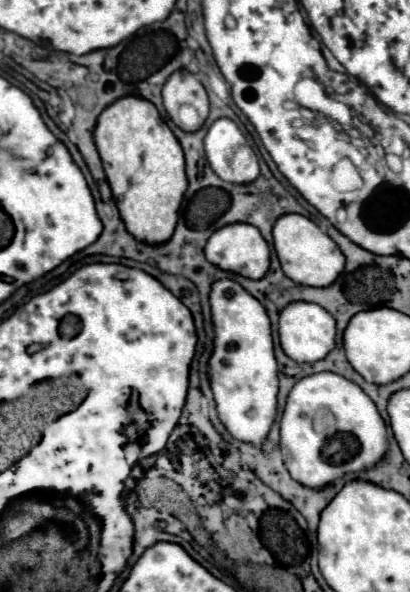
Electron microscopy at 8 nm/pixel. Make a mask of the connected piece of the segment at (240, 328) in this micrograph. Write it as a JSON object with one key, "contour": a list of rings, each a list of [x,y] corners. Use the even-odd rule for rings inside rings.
{"contour":[[[219,280],[211,288],[215,350],[209,360],[209,378],[219,420],[235,440],[261,446],[277,416],[277,360],[273,354],[271,322],[257,298],[233,280]]]}

